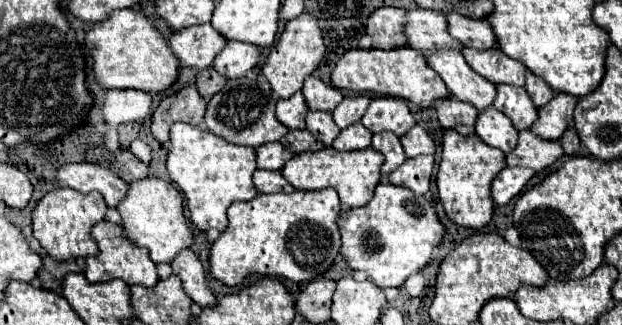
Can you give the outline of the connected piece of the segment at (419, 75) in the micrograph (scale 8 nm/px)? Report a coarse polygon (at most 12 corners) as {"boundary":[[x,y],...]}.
{"boundary":[[409,47],[349,49],[331,83],[419,107],[449,95]]}

